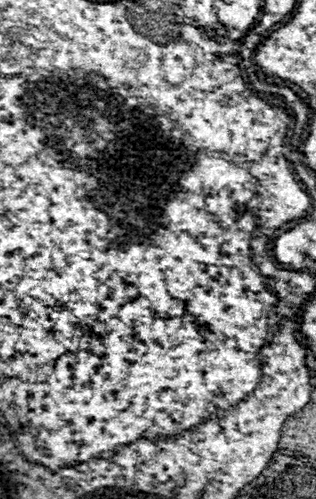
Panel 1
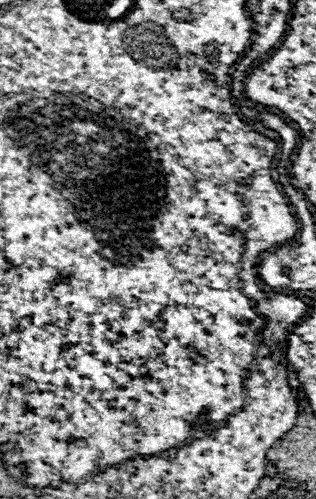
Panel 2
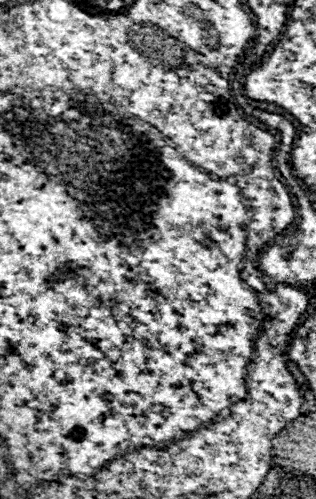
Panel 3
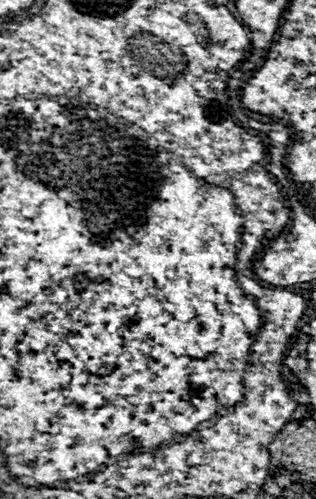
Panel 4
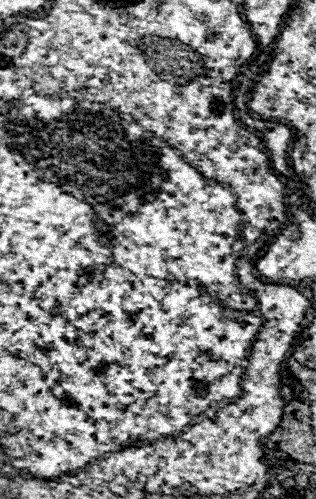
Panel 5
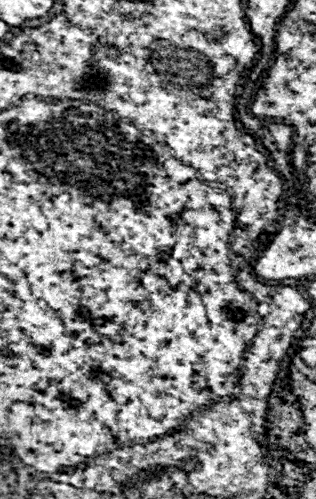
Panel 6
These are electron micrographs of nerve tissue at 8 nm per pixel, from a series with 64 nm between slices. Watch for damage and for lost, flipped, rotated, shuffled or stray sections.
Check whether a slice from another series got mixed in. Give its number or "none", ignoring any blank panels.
none

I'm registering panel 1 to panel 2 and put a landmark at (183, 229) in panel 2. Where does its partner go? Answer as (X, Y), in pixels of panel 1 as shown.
(193, 208)

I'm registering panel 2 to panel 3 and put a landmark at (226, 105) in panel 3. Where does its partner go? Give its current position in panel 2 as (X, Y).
(224, 113)

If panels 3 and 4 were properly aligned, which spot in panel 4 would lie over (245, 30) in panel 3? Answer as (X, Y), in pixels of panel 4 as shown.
(239, 34)

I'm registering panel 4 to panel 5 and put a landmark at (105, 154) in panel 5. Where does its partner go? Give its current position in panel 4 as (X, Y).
(101, 159)

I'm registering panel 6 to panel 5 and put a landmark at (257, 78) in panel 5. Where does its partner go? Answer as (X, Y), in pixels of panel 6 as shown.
(257, 78)

